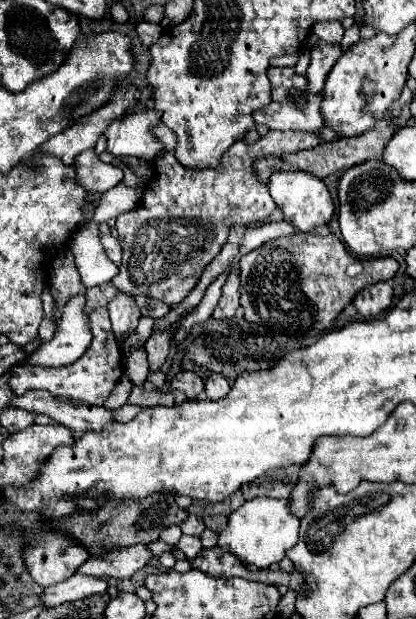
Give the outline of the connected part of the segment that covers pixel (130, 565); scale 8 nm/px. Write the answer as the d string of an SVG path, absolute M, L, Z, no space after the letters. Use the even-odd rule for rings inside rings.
M135 544L129 548L117 548L105 556L91 556L77 572L99 576L99 578L131 578L153 558L151 550L145 544Z

